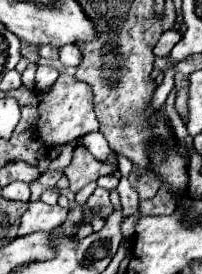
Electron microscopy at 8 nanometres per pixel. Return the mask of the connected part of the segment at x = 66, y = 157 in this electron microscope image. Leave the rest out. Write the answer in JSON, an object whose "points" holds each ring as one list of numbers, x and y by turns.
{"points":[[76,146,65,147,60,156,50,163,47,170,48,171,54,171,57,169,64,170,71,162,75,147]]}

